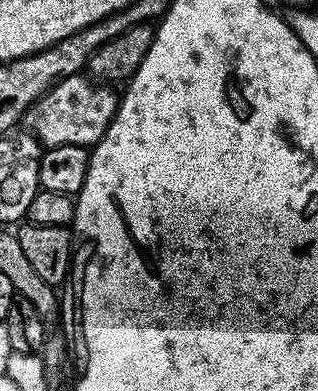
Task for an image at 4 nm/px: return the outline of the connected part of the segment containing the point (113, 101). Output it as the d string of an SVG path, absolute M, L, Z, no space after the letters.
M72 74L51 87L26 110L24 129L45 148L63 144L92 148L101 141L111 120L117 115L119 94L113 90L116 89L112 85L94 84L88 77Z

